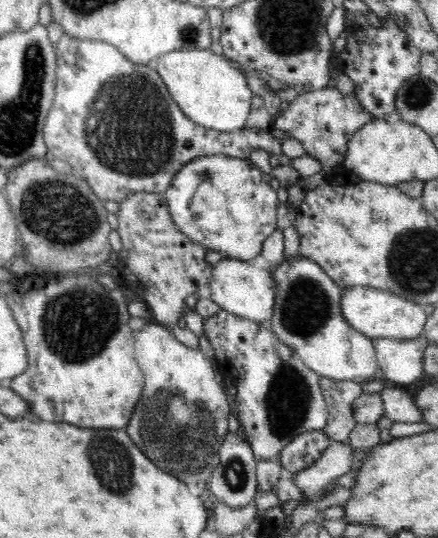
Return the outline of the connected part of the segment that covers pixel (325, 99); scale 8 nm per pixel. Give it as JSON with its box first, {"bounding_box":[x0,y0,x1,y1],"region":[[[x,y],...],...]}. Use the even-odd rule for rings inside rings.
{"bounding_box":[274,86,373,168],"region":[[[329,86],[317,91],[299,94],[293,102],[289,103],[289,107],[285,111],[281,111],[277,118],[274,119],[274,128],[289,131],[290,137],[300,141],[306,153],[318,159],[326,168],[344,163],[348,141],[351,136],[356,131],[359,131],[365,123],[369,123],[372,120],[373,114],[364,109],[356,95],[342,95],[336,87]]]}

